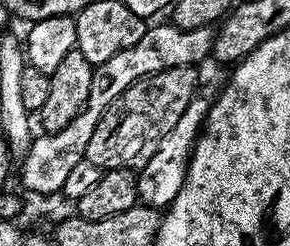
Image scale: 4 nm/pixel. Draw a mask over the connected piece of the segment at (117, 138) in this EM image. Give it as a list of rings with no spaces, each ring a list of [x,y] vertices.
[[[179,67],[166,69],[136,83],[128,83],[122,97],[118,97],[118,101],[106,109],[102,121],[98,121],[94,137],[90,137],[90,145],[86,145],[85,159],[109,171],[119,167],[144,167],[153,157],[156,146],[170,133],[191,99],[196,96],[196,73],[196,67]]]

